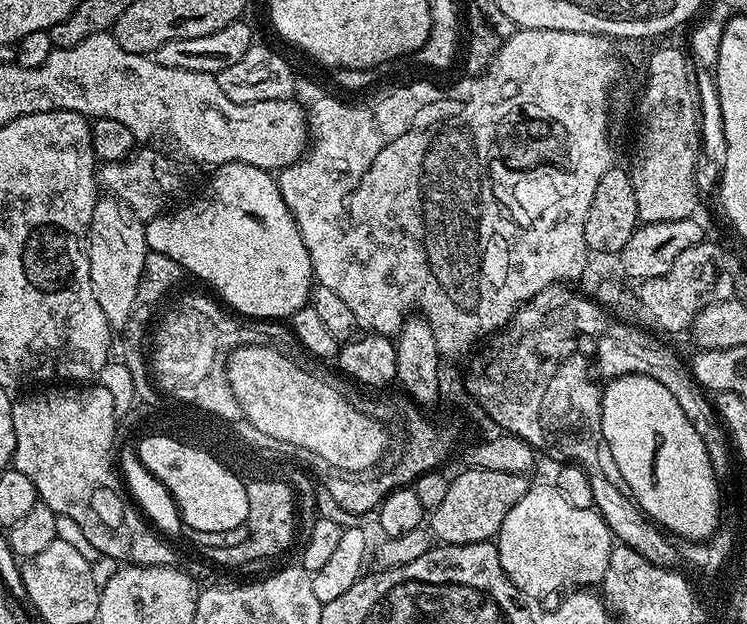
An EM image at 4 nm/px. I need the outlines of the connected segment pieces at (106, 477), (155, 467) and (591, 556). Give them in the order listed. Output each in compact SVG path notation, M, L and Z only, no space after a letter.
M99 382L89 383L87 386L48 386L45 392L36 392L33 396L24 396L18 399L12 406L12 421L14 422L14 438L16 439L16 449L12 455L12 464L18 470L22 470L22 474L26 474L26 478L30 478L30 482L34 482L34 490L38 497L39 503L50 506L50 510L56 512L57 517L73 520L80 527L80 532L84 535L84 540L96 552L101 552L104 556L109 556L112 560L120 560L116 562L127 562L129 564L167 564L171 565L172 548L167 539L163 535L157 534L150 527L149 521L138 511L135 503L127 495L119 496L116 491L122 488L122 476L118 471L117 461L114 459L114 453L117 451L116 444L116 422L118 426L118 413L116 410L114 397L110 392L102 387Z
M148 434L138 444L139 458L150 474L160 480L173 496L183 523L194 530L231 530L248 523L248 499L245 481L239 480L223 459L203 447L191 448L191 443L176 436Z
M548 483L529 487L510 514L506 514L494 543L502 570L517 593L536 600L532 602L548 602L544 600L559 597L565 590L584 590L599 585L610 564L614 537L595 507L570 506L570 502Z

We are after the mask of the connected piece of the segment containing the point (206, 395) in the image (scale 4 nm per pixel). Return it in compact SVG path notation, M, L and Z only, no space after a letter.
M211 295L208 296L184 296L177 302L176 310L161 318L160 325L156 328L156 341L153 344L151 341L150 344L150 372L154 377L155 387L163 395L165 392L166 395L173 396L173 401L197 408L201 412L207 412L210 416L220 416L224 420L239 420L242 413L228 385L227 375L220 374L217 380L204 379L211 374L212 367L216 364L216 355L219 352L227 354L234 348L259 341L261 336L256 328L243 328L239 324L239 322L241 323L239 319L233 318Z

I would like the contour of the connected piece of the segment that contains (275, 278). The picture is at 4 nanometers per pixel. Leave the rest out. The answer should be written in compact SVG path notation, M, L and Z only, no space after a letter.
M242 162L221 164L213 172L216 173L209 178L208 189L201 200L196 200L185 208L177 207L177 212L172 217L161 214L155 220L145 223L144 233L149 249L158 254L166 254L174 262L178 262L187 275L189 272L202 283L209 284L213 288L211 291L233 313L241 312L236 313L241 317L257 316L260 320L280 320L283 316L284 319L291 318L309 303L314 277L306 242L302 242L296 219L292 217L292 211L282 198L277 177L269 169Z

